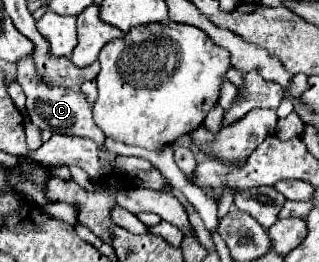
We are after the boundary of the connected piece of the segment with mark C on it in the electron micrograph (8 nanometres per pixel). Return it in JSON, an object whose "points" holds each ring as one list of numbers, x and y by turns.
{"points":[[24,57,16,63,16,77,18,83,22,85,24,93,26,93,26,111,30,121,38,127,38,129,50,129,52,133,62,133,62,135,76,135,76,137,86,137,92,139,100,149,104,149,104,133,98,129,98,125,92,119,92,105,86,101,84,93,76,87,72,89,50,89,50,85,42,85,42,81,38,81,38,77,34,77,34,61,32,57]]}

